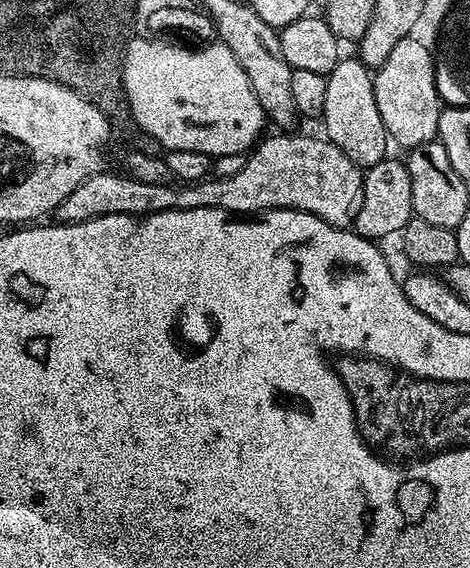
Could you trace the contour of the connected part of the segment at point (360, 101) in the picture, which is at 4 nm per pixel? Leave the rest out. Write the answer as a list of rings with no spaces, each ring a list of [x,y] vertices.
[[[344,57],[338,65],[334,65],[327,77],[326,109],[322,116],[323,134],[361,169],[370,168],[385,159],[389,154],[388,147],[390,148],[382,113],[378,113],[378,101],[374,101],[373,72],[365,67],[359,58]]]

